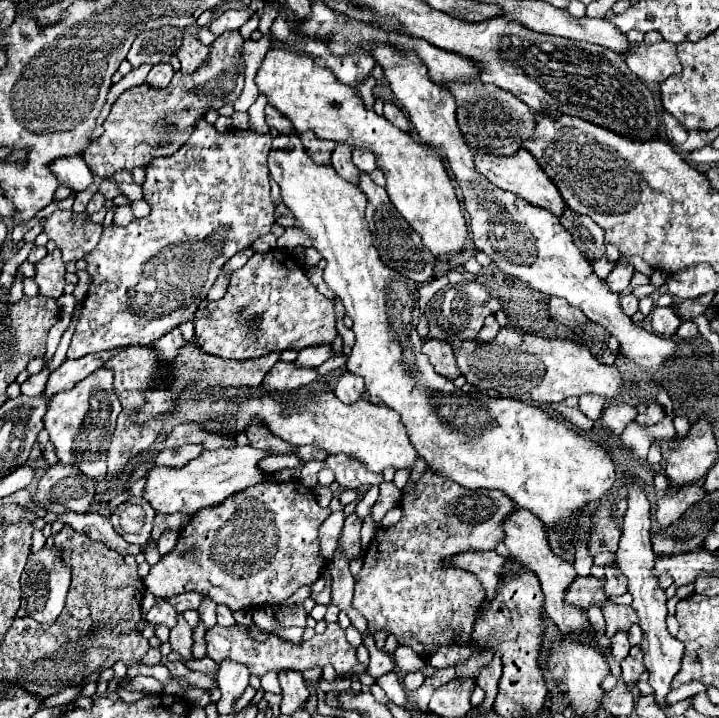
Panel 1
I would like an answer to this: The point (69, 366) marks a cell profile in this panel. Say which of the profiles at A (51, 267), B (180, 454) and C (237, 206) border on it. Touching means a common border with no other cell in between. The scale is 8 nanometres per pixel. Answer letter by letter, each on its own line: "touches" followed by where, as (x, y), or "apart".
A: apart
B: apart
C: touches (92, 353)

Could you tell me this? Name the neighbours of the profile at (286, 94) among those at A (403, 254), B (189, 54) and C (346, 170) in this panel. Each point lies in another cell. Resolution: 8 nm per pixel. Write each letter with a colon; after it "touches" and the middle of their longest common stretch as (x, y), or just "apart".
A: touches (409, 224)
B: apart
C: touches (345, 143)

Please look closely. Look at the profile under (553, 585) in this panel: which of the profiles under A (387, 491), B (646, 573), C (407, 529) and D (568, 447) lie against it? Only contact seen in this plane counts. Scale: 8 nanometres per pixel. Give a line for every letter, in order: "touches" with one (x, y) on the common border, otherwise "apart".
A: apart
B: apart
C: touches (500, 523)
D: touches (532, 513)

